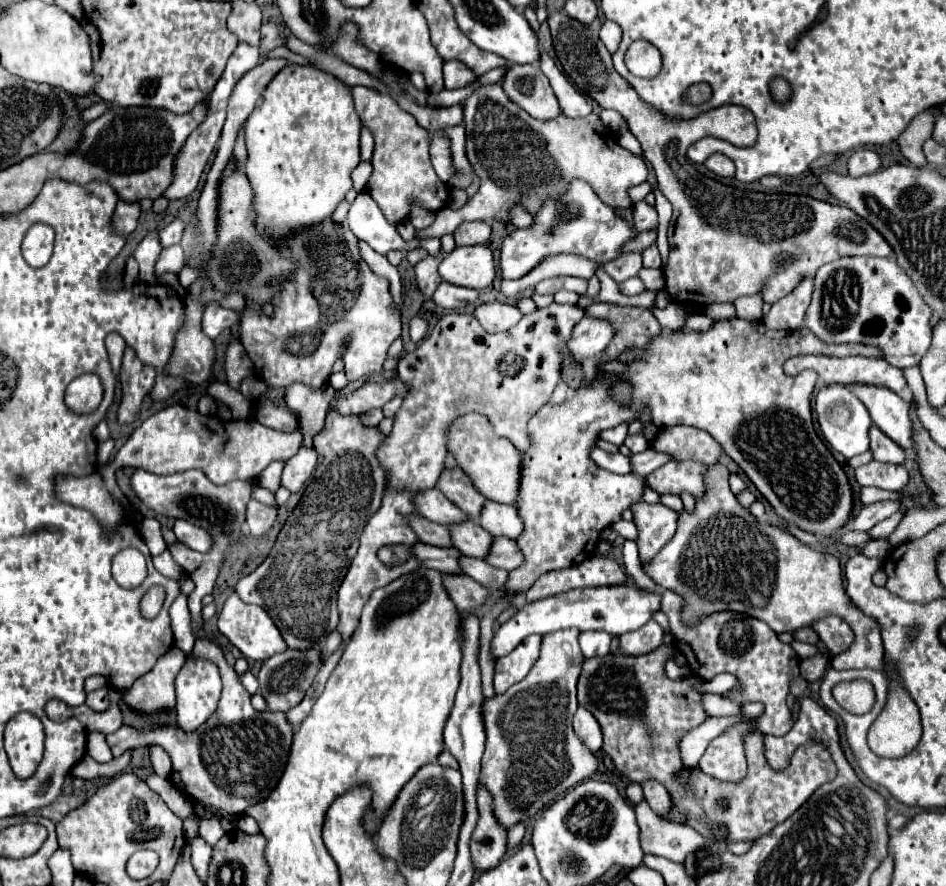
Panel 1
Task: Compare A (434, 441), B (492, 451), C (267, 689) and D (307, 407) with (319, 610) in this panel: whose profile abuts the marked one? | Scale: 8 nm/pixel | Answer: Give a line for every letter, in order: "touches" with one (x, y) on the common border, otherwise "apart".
A: touches (381, 462)
B: apart
C: touches (303, 651)
D: touches (322, 426)

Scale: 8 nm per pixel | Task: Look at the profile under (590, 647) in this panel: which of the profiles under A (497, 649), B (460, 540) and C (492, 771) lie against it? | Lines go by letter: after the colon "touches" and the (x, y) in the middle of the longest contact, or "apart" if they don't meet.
A: touches (597, 629)
B: apart
C: touches (579, 646)

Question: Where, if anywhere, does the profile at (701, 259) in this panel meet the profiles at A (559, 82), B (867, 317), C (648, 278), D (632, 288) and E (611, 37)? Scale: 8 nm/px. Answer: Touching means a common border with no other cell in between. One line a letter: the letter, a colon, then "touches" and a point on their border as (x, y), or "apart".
A: touches (574, 83)
B: touches (849, 256)
C: touches (663, 279)
D: apart
E: touches (604, 44)

